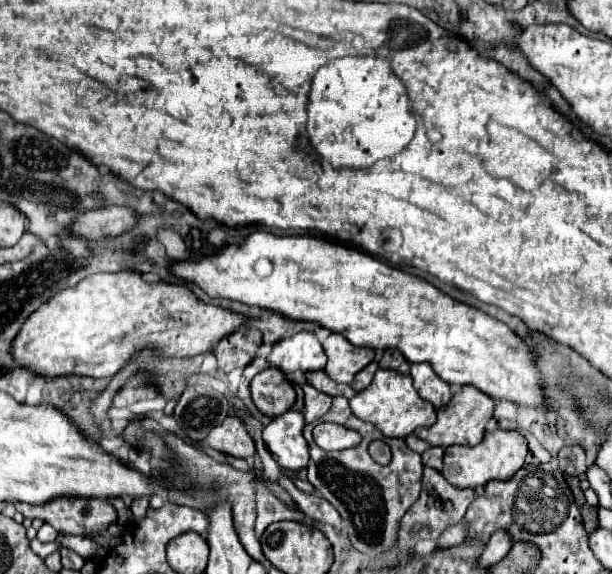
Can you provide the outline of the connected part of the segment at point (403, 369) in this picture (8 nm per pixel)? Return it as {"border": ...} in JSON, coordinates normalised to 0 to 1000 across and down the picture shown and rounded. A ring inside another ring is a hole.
{"border":[[[629,610],[619,627],[619,638],[632,641],[632,645],[655,648],[655,652],[668,652],[668,641],[672,641],[672,634],[662,627],[662,620],[649,610]]]}

